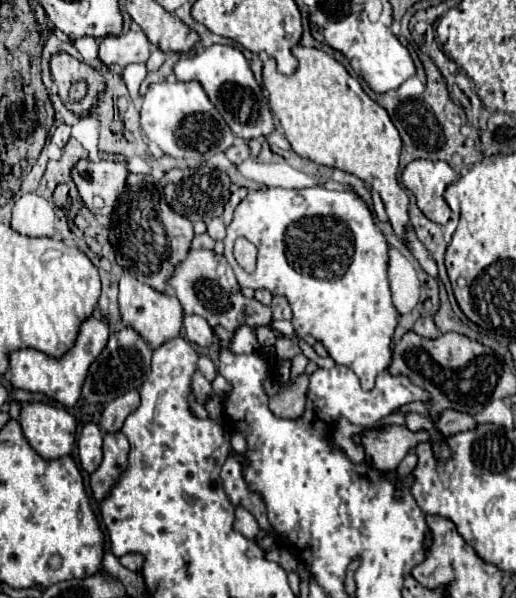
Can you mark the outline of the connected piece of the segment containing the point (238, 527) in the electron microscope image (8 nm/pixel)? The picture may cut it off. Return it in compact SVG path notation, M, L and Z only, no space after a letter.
M241 506L235 508L233 528L235 528L235 532L239 532L241 536L245 536L245 538L249 538L249 540L253 540L255 534L259 532L259 526L257 526L255 518L253 518L245 508L241 508Z

